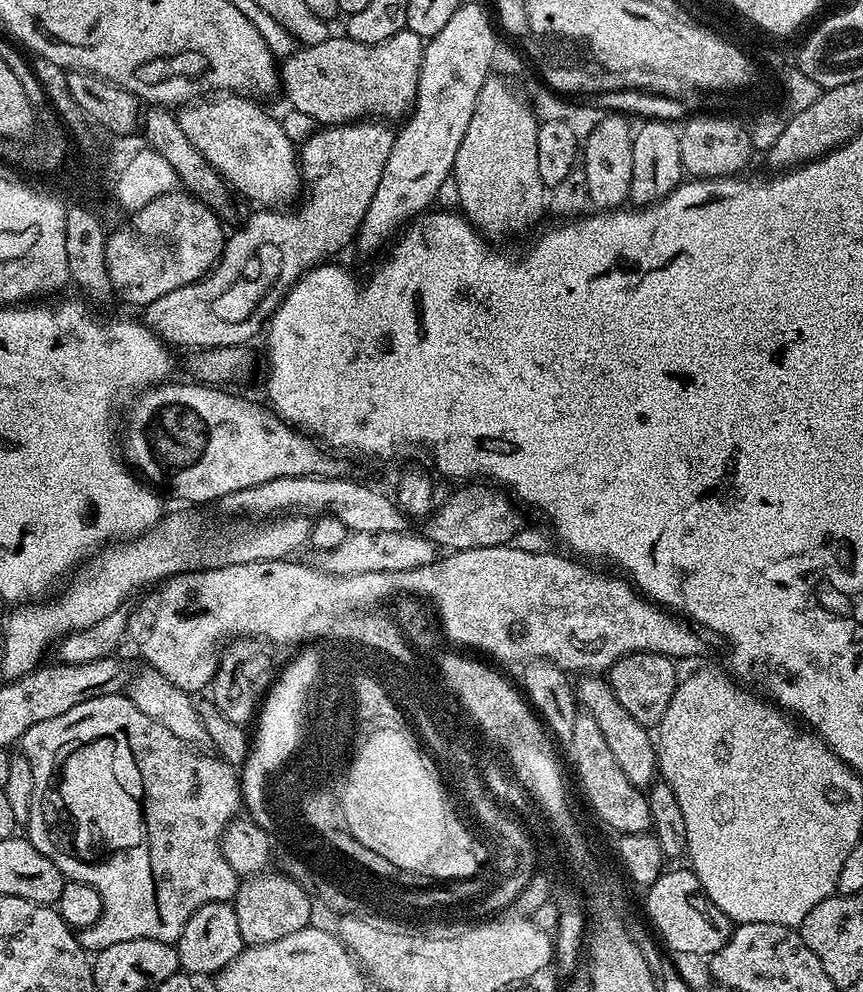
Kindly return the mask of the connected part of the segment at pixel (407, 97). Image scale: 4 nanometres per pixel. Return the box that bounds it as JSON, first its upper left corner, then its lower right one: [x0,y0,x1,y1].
[278,30,425,126]

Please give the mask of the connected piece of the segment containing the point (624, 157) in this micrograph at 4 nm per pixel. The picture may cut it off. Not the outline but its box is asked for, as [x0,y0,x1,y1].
[582,114,634,210]

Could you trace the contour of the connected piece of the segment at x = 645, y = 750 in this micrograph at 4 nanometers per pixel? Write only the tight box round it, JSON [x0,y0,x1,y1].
[574,674,658,790]

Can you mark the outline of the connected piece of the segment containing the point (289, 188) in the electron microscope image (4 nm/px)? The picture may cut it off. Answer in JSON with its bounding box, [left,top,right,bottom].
[176,94,302,206]

